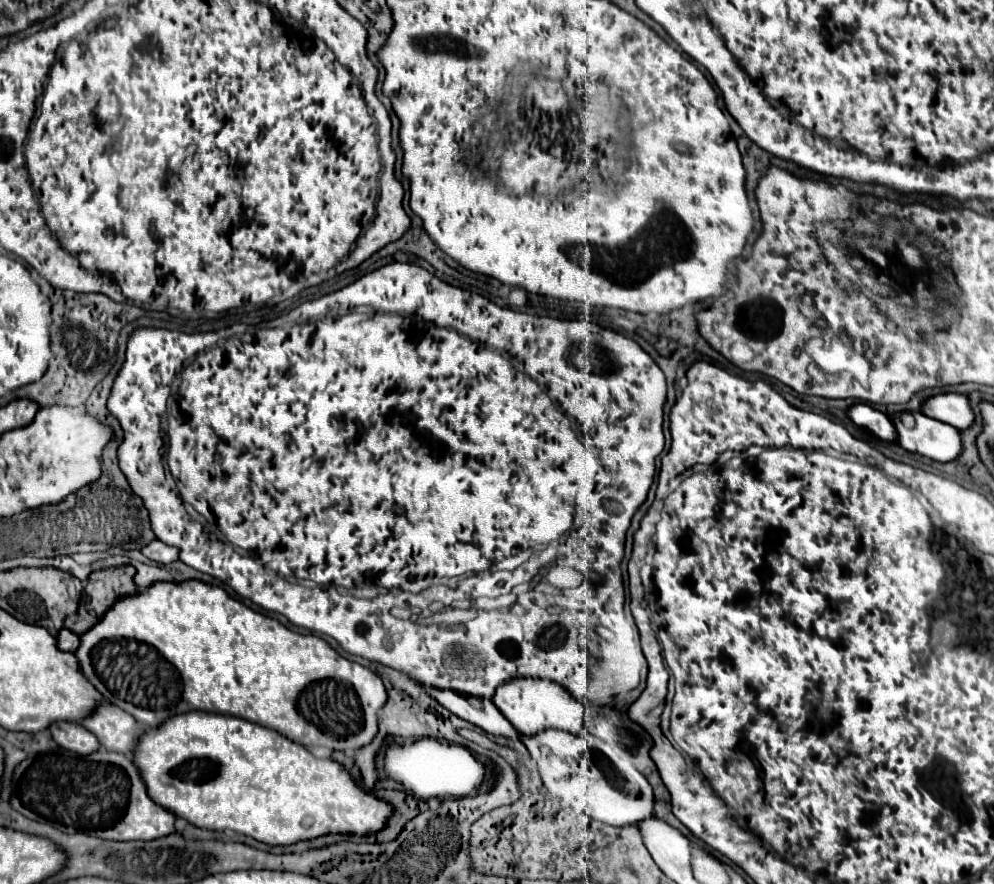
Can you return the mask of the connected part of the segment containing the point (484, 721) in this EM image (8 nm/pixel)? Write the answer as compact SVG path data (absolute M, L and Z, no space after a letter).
M421 685L429 697L433 697L439 705L455 713L457 717L485 729L493 735L503 735L507 739L517 739L519 733L513 729L513 725L501 715L501 711L493 705L491 699L485 697L471 697L447 689L435 689L429 685Z

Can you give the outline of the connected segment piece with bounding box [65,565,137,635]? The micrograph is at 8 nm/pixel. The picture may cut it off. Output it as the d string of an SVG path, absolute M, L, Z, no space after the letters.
M133 565L91 573L91 579L81 597L81 615L69 617L65 621L65 627L77 635L87 633L93 625L101 621L101 617L113 607L113 603L137 593L133 577Z

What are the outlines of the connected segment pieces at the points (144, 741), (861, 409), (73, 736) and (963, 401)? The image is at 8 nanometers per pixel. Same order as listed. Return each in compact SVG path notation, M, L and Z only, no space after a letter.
M203 711L175 715L159 729L141 735L133 759L147 783L149 795L177 817L201 829L231 829L267 845L293 845L333 833L373 835L385 829L389 817L395 813L387 801L363 791L341 763L317 759L285 735L231 715Z
M863 403L853 405L849 409L849 417L853 419L853 423L871 431L873 435L877 435L883 441L895 441L897 439L897 431L893 427L893 421L885 413L873 409L869 405L863 405Z
M53 723L49 727L53 739L67 751L79 753L79 755L91 755L99 751L99 739L87 731L83 725L73 725L73 723Z
M943 393L927 399L927 403L923 405L923 413L927 417L945 421L959 431L965 431L975 423L975 413L969 405L969 399L959 393Z

